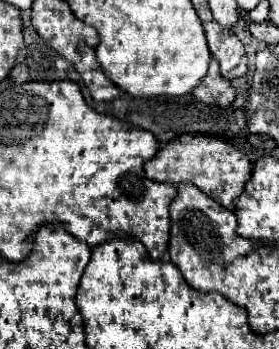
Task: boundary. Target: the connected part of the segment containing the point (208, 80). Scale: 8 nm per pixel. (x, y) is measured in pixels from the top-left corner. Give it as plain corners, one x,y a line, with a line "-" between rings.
211,59
209,71
203,77
203,81
193,89
193,95
197,101
201,103
217,103
221,107
227,107
233,103
237,91
231,85
231,81
227,81
221,73
219,73
219,65
215,59

